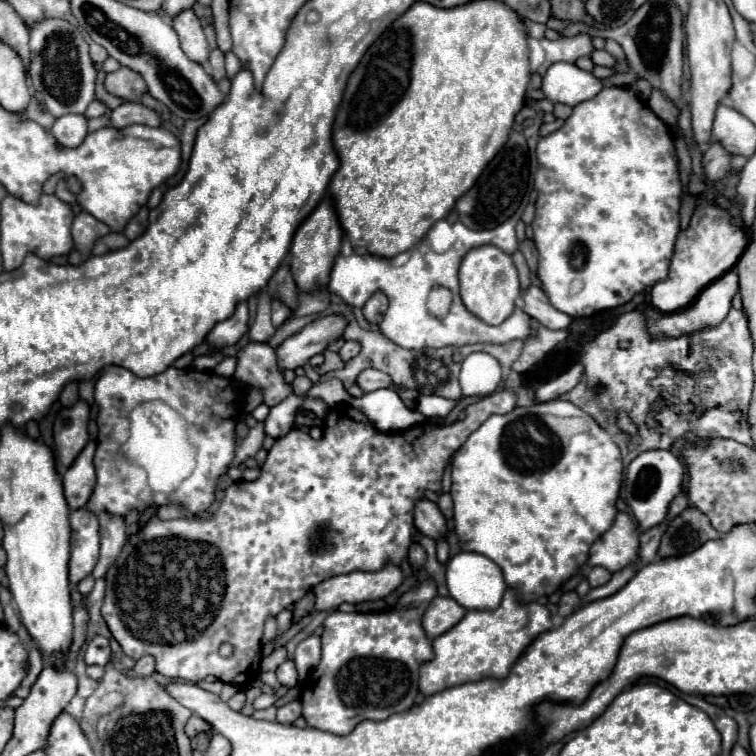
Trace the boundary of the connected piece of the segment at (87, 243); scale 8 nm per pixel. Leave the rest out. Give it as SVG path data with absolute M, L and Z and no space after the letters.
M79 213L73 221L73 227L71 227L75 249L79 253L83 253L85 257L91 255L95 241L107 233L109 233L109 227L105 227L105 223L93 219L89 213Z

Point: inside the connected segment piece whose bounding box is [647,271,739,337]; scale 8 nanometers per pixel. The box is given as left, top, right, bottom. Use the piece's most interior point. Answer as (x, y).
(711, 307)

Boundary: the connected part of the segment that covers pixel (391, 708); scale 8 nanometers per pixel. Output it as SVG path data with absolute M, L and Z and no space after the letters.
M423 581L417 591L407 591L399 599L399 605L405 605L401 609L385 613L333 611L325 619L321 663L303 681L303 719L309 727L347 735L365 719L387 719L415 703L419 691L419 667L433 659L431 641L421 627L421 615L435 595L435 585Z

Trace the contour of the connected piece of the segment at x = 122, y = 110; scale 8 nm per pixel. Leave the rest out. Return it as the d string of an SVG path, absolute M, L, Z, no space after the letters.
M121 103L117 109L111 111L109 127L123 129L129 125L147 125L147 127L159 127L161 119L155 111L147 109L141 103Z

